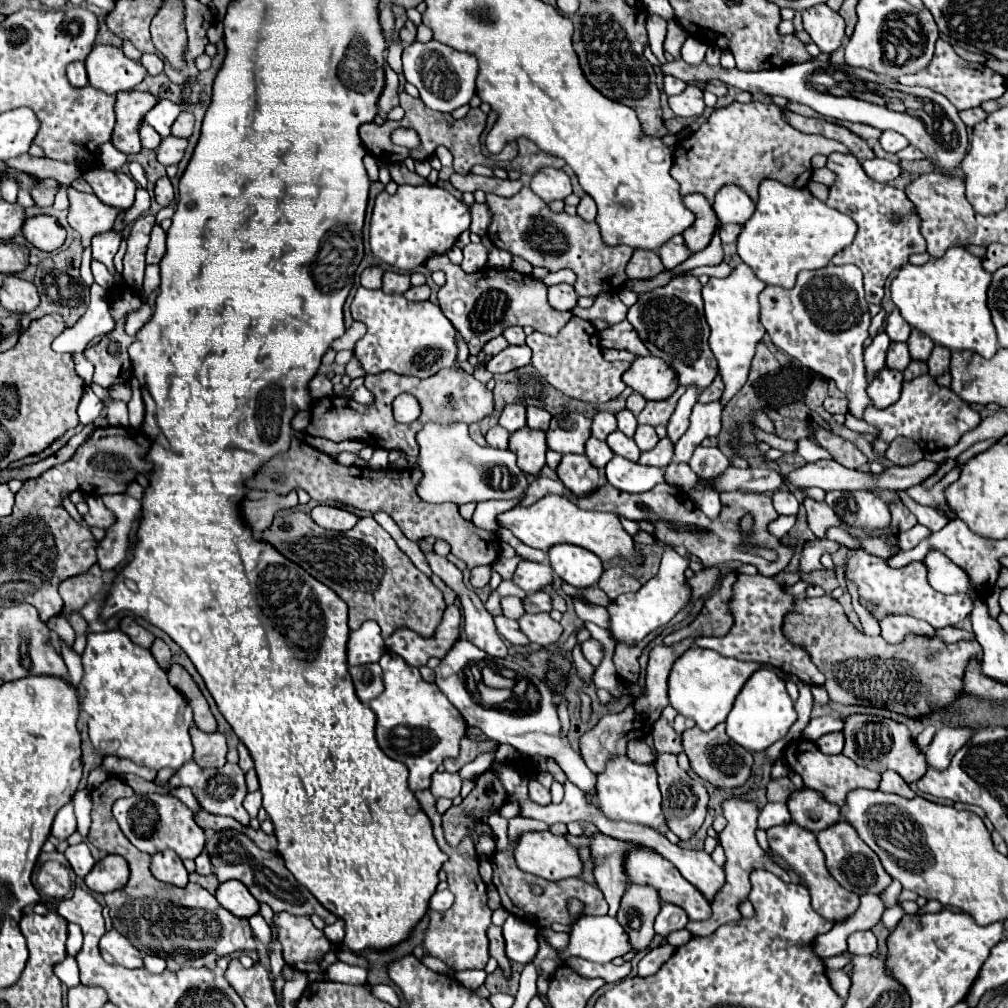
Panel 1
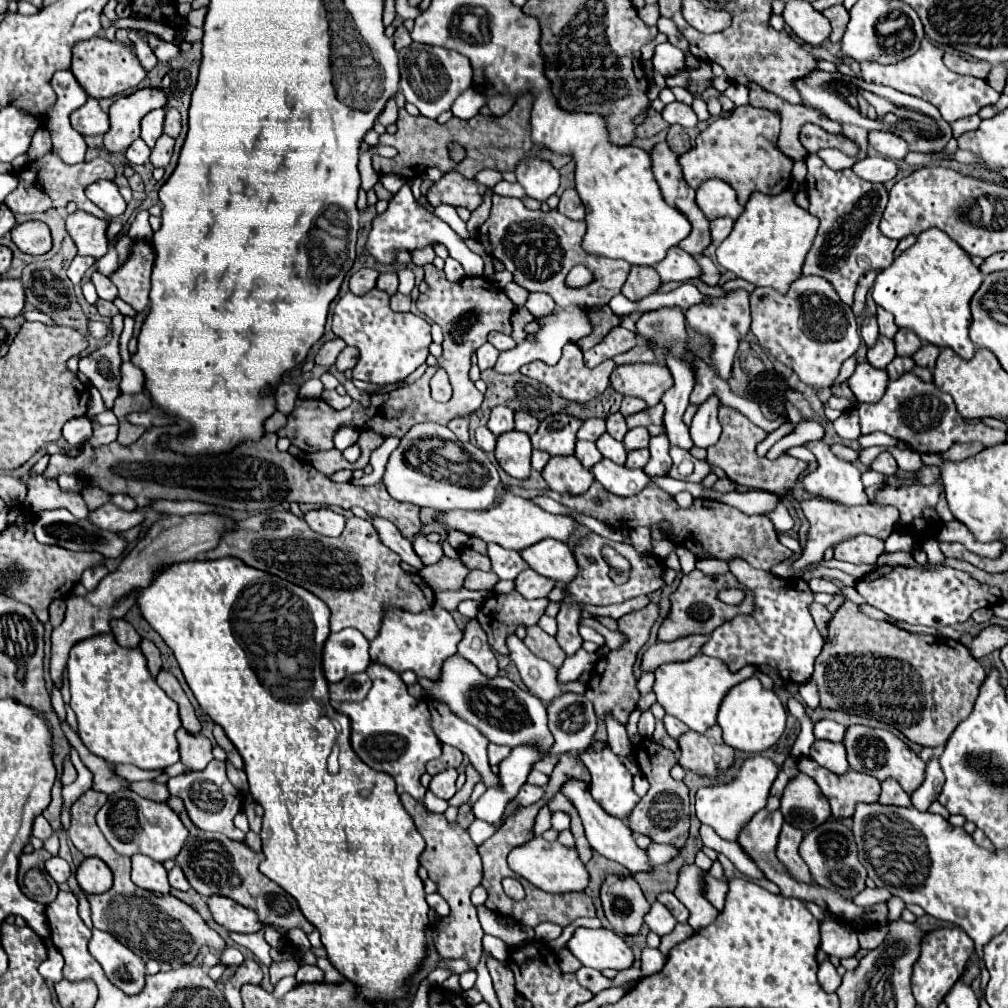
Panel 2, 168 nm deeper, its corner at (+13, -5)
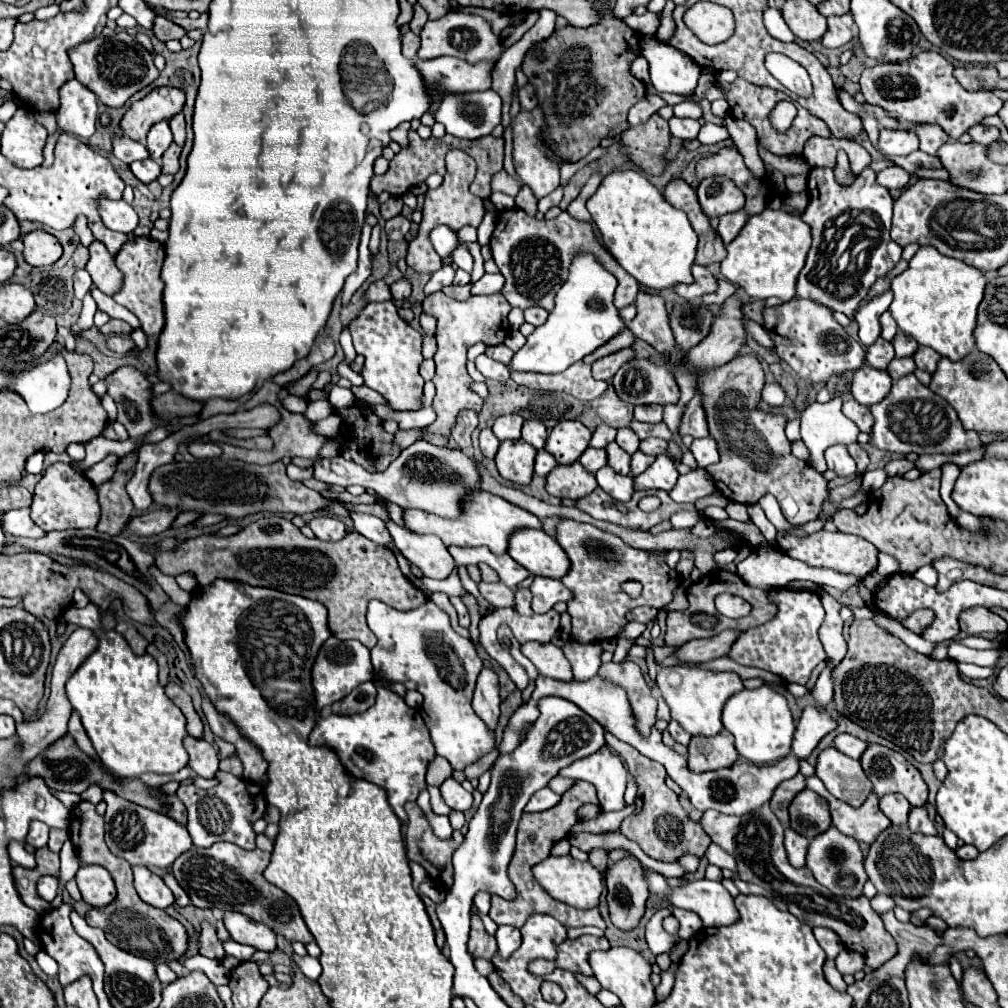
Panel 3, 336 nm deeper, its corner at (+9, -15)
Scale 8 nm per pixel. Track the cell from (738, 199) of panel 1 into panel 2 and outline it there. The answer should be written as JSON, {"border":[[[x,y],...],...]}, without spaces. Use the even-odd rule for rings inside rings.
{"border":[[[709,178],[703,180],[701,186],[697,188],[697,206],[703,210],[707,220],[719,218],[719,216],[729,216],[737,218],[743,212],[743,206],[737,202],[735,190],[719,178]]]}

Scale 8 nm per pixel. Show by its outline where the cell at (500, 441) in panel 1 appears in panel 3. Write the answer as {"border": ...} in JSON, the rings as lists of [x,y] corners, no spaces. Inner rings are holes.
{"border":[[[485,428],[485,430],[481,430],[481,434],[479,434],[479,446],[481,446],[481,452],[483,452],[483,456],[485,458],[495,458],[495,454],[497,454],[497,450],[499,450],[499,440],[497,440],[497,436],[491,432],[491,428]]]}

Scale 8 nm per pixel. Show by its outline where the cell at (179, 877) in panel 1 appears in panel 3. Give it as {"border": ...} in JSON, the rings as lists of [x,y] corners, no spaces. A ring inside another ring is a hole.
{"border":[[[133,866],[133,874],[135,874],[135,890],[143,902],[147,902],[155,908],[163,908],[163,910],[175,902],[171,890],[163,882],[163,878],[153,874],[145,866]]]}

